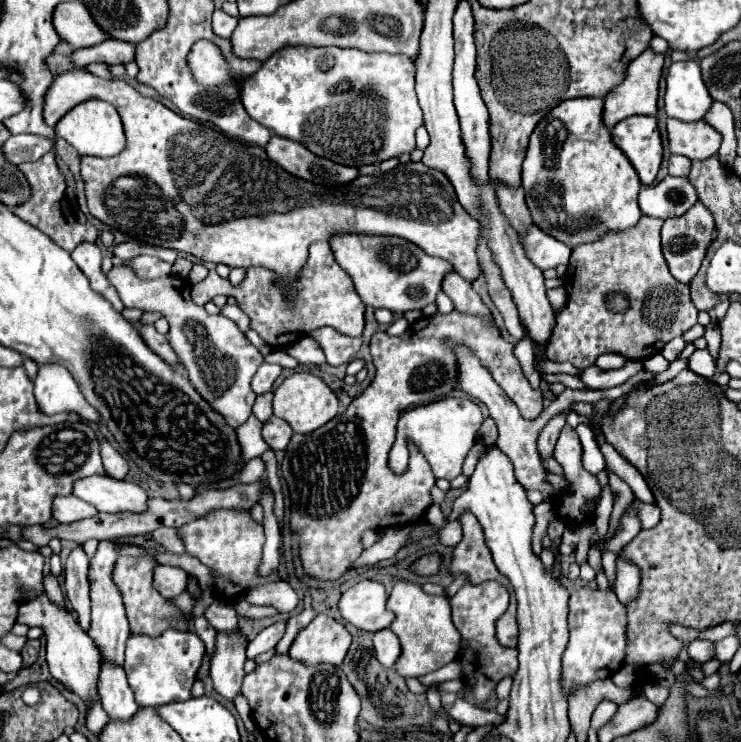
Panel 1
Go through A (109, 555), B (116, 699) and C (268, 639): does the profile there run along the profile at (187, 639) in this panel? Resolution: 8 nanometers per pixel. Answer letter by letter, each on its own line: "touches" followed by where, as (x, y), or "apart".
A: touches (124, 649)
B: touches (130, 688)
C: apart

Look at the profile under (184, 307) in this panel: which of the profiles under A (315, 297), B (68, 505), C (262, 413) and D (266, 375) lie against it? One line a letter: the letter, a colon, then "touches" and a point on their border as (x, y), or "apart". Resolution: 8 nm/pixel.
A: touches (192, 298)
B: apart
C: touches (253, 404)
D: touches (251, 379)

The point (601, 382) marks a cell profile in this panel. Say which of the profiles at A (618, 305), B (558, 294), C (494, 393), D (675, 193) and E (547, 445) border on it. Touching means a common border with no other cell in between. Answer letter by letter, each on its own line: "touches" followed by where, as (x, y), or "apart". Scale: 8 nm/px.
A: apart
B: apart
C: touches (618, 385)
D: apart
E: apart

